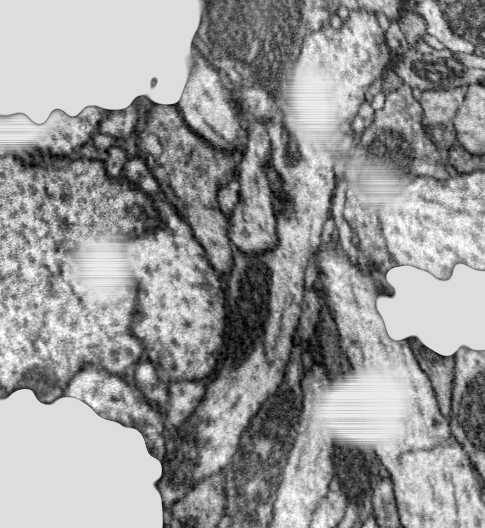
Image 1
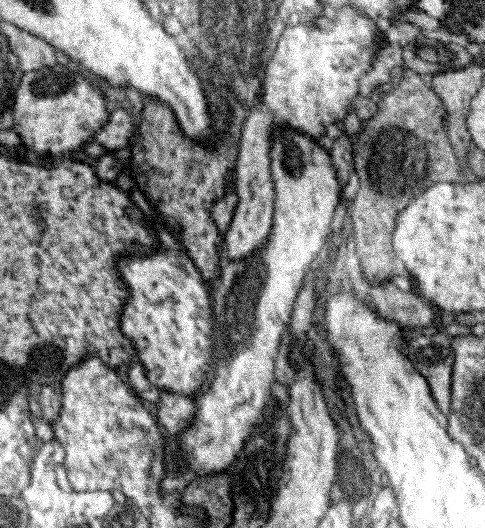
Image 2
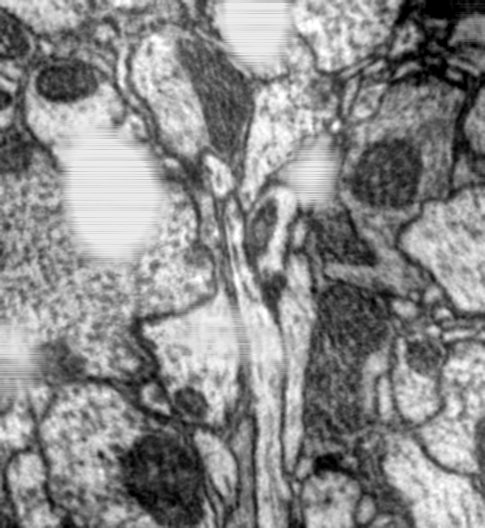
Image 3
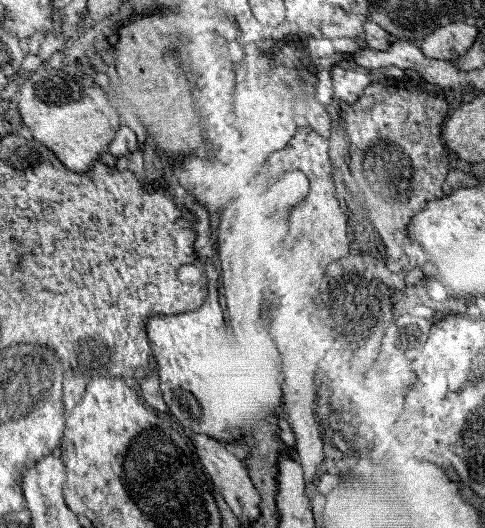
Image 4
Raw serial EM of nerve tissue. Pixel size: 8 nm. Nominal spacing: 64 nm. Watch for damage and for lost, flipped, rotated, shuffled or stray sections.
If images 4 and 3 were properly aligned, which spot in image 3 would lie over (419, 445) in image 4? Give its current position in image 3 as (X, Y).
(441, 456)

